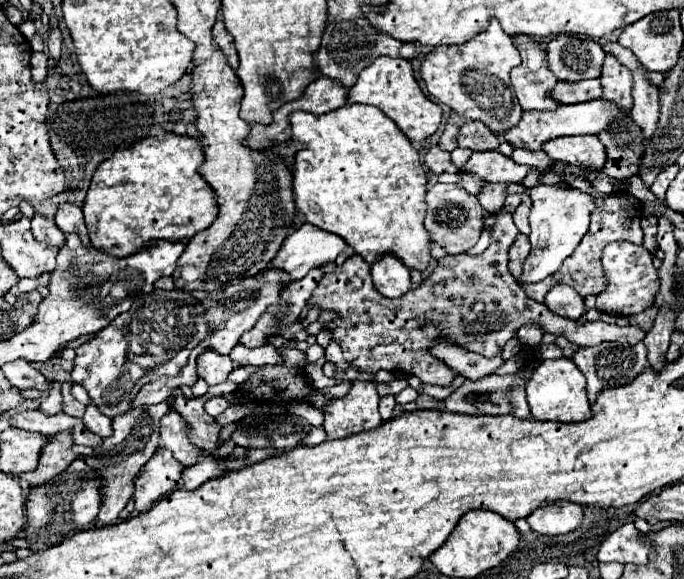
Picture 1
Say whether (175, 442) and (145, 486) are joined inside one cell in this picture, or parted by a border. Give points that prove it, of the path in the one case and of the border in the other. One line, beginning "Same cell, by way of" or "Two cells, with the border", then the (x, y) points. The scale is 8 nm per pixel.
Two cells, with the border (159, 447), (169, 450), (174, 455), (174, 458), (176, 458), (178, 462), (181, 462), (184, 465), (185, 469)

